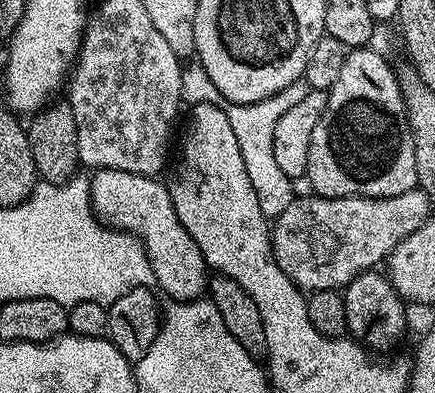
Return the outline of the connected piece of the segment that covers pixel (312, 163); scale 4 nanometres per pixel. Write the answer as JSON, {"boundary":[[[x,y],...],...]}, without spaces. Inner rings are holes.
{"boundary":[[[355,48],[341,64],[341,76],[337,76],[329,91],[327,113],[320,116],[309,144],[307,174],[318,197],[392,198],[418,187],[414,136],[396,71],[391,71],[387,60],[375,50]]]}

